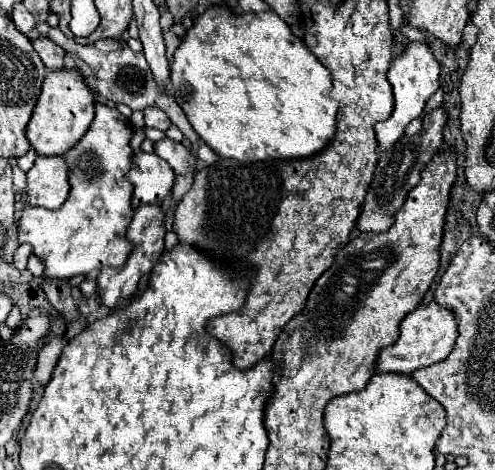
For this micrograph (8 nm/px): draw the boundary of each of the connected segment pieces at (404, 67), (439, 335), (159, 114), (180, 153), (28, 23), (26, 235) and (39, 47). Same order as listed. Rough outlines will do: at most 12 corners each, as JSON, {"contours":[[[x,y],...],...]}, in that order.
{"contours":[[[408,41],[392,59],[394,113],[378,123],[390,149],[440,87],[428,43]],[[436,301],[410,311],[376,369],[406,373],[450,355],[458,325]],[[158,107],[144,109],[146,127],[166,131],[168,115]],[[168,137],[154,143],[178,175],[196,167],[190,151]],[[14,5],[12,21],[22,33],[36,25],[34,15],[24,7]],[[104,103],[64,153],[70,193],[24,207],[44,277],[122,267],[132,123]],[[48,37],[32,39],[34,51],[52,71],[64,67],[64,49]]]}

